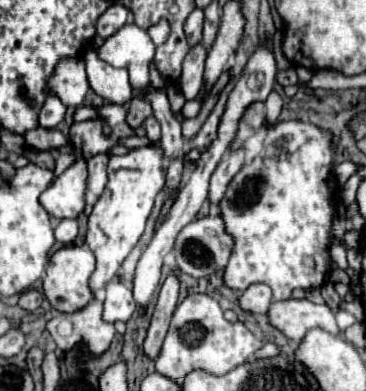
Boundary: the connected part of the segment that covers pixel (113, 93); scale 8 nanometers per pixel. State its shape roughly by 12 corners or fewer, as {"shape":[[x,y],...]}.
{"shape":[[84,56],[90,88],[112,104],[132,98],[128,70]]}

